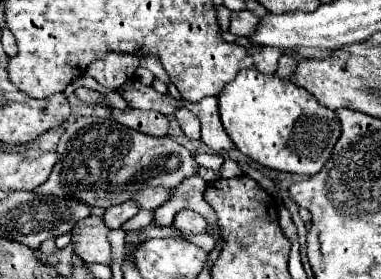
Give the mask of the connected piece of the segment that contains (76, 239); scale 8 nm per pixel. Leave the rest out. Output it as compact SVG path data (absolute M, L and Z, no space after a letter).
M85 217L71 231L71 241L75 245L75 255L85 263L111 263L111 245L107 241L109 227L105 227L101 217Z

